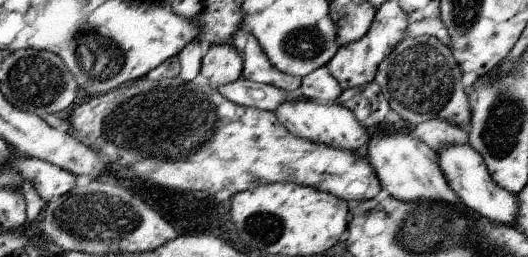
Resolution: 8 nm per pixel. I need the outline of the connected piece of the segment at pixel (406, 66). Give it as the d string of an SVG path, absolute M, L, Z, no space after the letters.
M405 37L389 57L379 65L375 83L383 97L389 101L395 119L403 119L409 125L419 125L431 119L443 119L455 127L467 129L471 123L471 97L463 93L461 67L453 59L453 53L437 37Z

